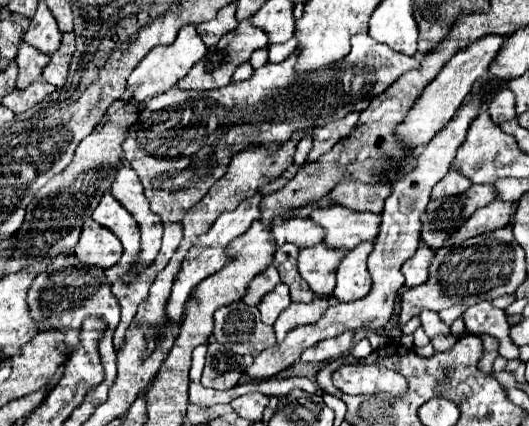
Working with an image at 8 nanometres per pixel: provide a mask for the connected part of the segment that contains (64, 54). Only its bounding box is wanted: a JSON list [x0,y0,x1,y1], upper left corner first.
[42,33,74,87]

